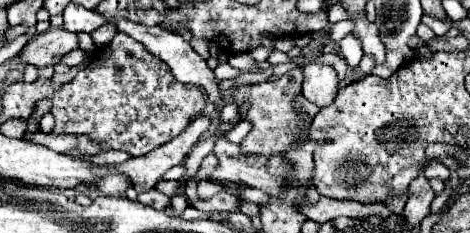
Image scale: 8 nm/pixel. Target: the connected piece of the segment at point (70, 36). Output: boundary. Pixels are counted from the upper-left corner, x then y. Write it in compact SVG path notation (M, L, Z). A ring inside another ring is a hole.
M50 29L30 39L30 43L20 51L20 59L26 65L40 69L60 63L60 59L74 49L78 49L76 33L70 33L66 29Z

